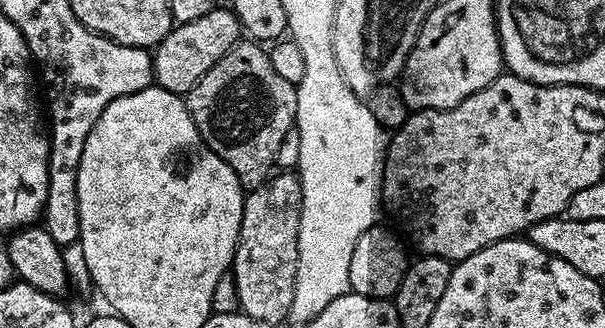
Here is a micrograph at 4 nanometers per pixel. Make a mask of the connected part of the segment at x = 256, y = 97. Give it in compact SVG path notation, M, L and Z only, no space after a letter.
M239 42L184 97L187 110L203 138L203 142L235 170L241 187L246 190L260 188L270 179L268 168L274 167L279 146L283 138L287 138L287 130L291 130L297 123L297 85L288 80L279 69L273 65L273 60L264 52L262 45L257 42Z

